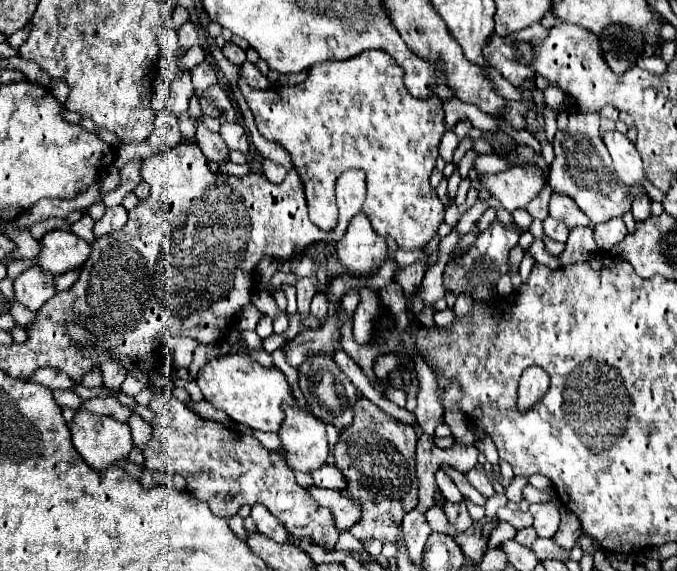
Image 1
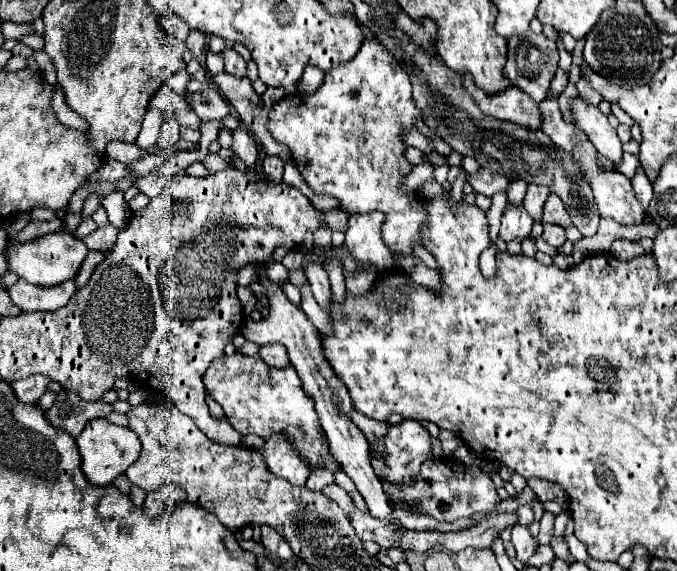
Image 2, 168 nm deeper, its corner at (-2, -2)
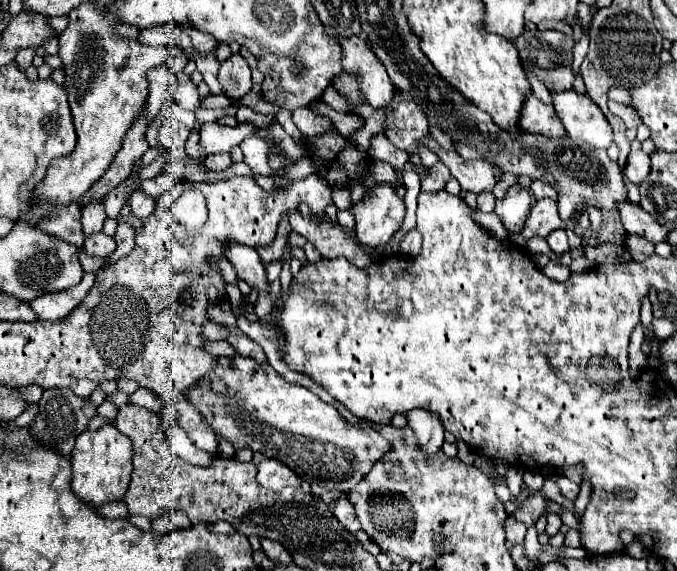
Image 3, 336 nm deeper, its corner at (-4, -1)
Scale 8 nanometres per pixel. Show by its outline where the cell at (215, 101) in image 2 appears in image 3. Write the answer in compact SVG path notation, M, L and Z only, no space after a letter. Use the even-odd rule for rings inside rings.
M178 83L172 97L174 97L174 101L176 101L182 109L186 109L186 111L194 111L194 109L198 109L200 103L202 103L202 101L200 101L200 95L196 93L194 83Z

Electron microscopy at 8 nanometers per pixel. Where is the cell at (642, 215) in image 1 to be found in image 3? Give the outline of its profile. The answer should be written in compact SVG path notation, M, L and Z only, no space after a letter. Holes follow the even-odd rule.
M636 151L628 155L626 161L626 169L624 169L624 177L636 185L640 185L642 181L648 179L652 167L650 167L650 155L646 155L644 151Z

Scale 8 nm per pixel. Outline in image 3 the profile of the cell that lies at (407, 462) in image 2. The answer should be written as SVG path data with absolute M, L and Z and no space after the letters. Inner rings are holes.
M412 409L406 415L406 419L408 419L408 427L412 427L412 431L420 443L420 449L426 455L434 455L436 451L442 449L444 427L442 427L440 417L432 415L430 411L424 411L424 409Z

